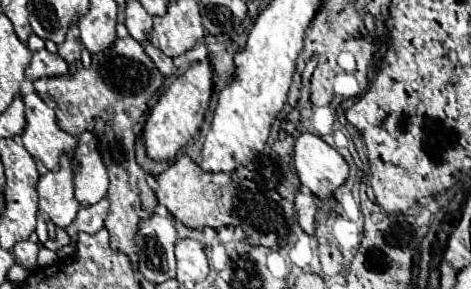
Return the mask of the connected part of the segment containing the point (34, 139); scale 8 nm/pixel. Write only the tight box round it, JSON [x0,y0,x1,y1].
[21,92,77,170]

